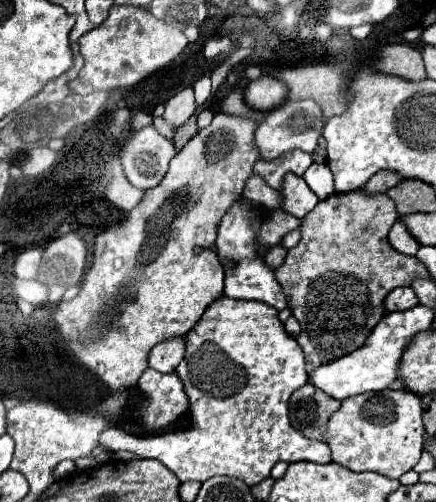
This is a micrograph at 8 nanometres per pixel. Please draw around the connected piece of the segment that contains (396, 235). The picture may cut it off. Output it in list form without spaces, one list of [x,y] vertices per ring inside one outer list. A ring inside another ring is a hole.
[[[400,219],[390,229],[388,239],[390,239],[390,245],[404,255],[416,255],[416,251],[420,249],[420,243],[414,239],[414,235],[408,231],[408,227]]]

